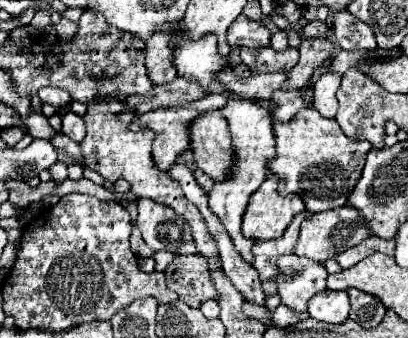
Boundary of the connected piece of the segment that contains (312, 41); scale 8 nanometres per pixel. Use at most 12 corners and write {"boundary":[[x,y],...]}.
{"boundary":[[306,38],[288,72],[288,88],[304,88],[332,60],[336,44]]}

